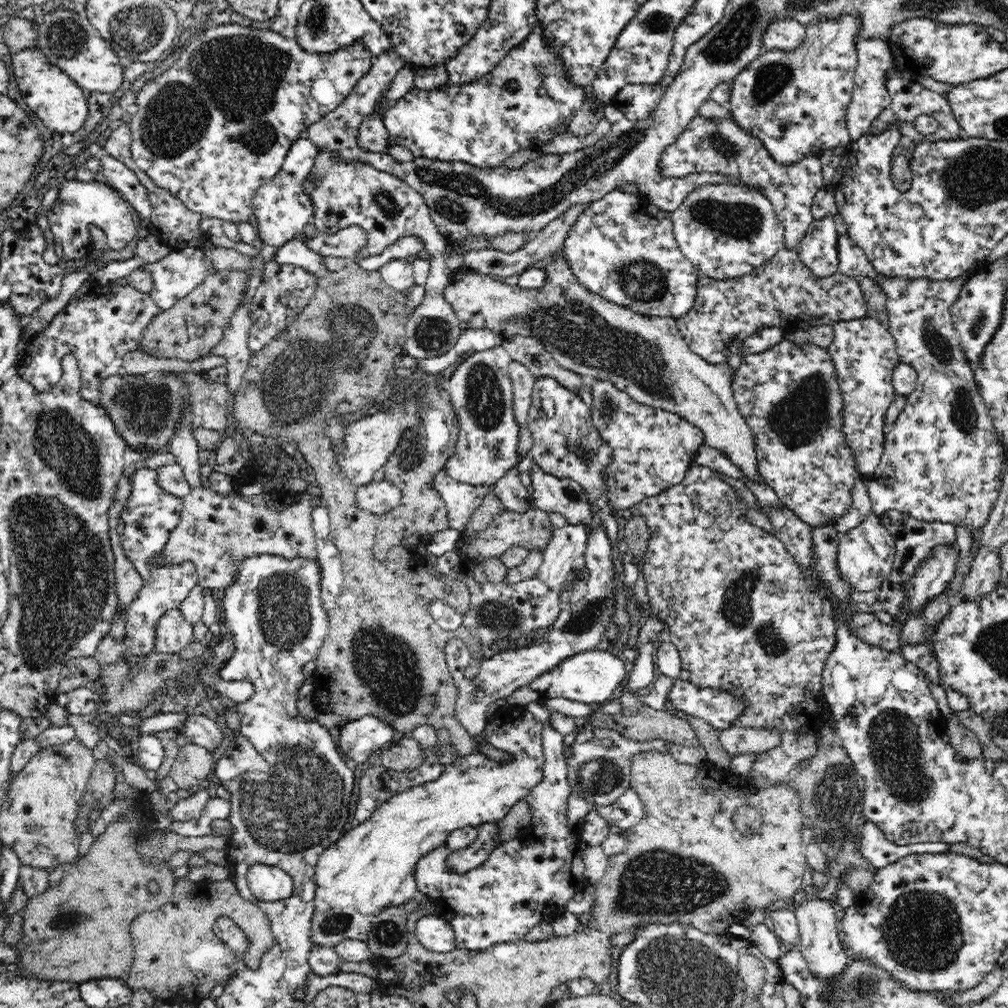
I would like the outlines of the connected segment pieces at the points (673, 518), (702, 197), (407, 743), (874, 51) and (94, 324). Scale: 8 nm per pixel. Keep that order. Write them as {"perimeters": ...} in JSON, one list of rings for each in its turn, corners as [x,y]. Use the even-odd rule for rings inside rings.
{"perimeters":[[[[692,464],[682,482],[675,484],[671,489],[664,490],[662,494],[658,494],[656,497],[646,498],[635,507],[635,512],[642,515],[651,532],[642,571],[647,584],[649,603],[655,612],[655,617],[661,619],[668,626],[670,642],[676,646],[681,658],[681,668],[690,672],[688,680],[700,688],[710,687],[728,690],[730,693],[734,693],[738,699],[742,699],[746,703],[746,708],[744,708],[744,714],[738,716],[734,725],[780,731],[782,740],[776,748],[756,753],[751,774],[769,778],[770,782],[782,782],[784,778],[788,777],[792,768],[796,769],[798,764],[810,760],[817,753],[818,740],[822,736],[823,722],[832,721],[831,710],[822,691],[821,674],[829,654],[835,648],[836,632],[838,632],[837,621],[832,615],[831,605],[823,600],[822,594],[810,592],[808,581],[804,580],[804,575],[800,573],[800,565],[792,558],[784,543],[769,532],[750,524],[746,513],[744,513],[747,507],[750,509],[746,505],[745,500],[739,498],[733,488],[722,477],[718,476],[717,471],[709,466]]],[[[705,183],[698,186],[671,212],[673,233],[682,254],[696,267],[701,276],[728,279],[752,274],[756,267],[768,262],[781,247],[784,247],[785,230],[774,212],[772,203],[758,190],[748,186]]],[[[400,735],[389,748],[381,754],[381,765],[398,772],[416,770],[425,760],[424,750],[418,741],[409,735]]],[[[873,35],[871,38],[859,38],[856,42],[858,53],[858,66],[854,76],[854,90],[852,90],[851,103],[846,113],[846,126],[849,130],[851,142],[864,136],[871,129],[872,121],[887,107],[890,106],[890,93],[885,87],[885,82],[892,75],[891,70],[896,69],[895,58],[888,40]]],[[[89,278],[73,294],[68,306],[56,314],[50,324],[32,339],[19,356],[13,371],[22,379],[27,379],[38,392],[46,392],[56,387],[60,381],[62,359],[73,354],[82,374],[80,395],[88,402],[100,406],[101,380],[120,374],[122,358],[132,350],[138,350],[146,326],[160,314],[161,308],[149,293],[136,290],[133,286],[101,285]]]]}

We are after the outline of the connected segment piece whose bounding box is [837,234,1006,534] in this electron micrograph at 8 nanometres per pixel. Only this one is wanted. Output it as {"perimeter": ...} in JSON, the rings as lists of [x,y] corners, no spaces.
{"perimeter":[[[847,234],[839,235],[839,272],[854,278],[868,277],[882,285],[887,297],[886,326],[894,337],[901,363],[912,366],[917,373],[917,387],[907,397],[907,404],[896,418],[892,430],[886,430],[884,452],[874,480],[866,478],[872,512],[876,515],[897,510],[924,522],[966,523],[972,534],[984,528],[999,496],[1003,481],[1006,454],[975,382],[974,367],[965,358],[951,319],[951,306],[958,298],[964,278],[932,280],[930,278],[888,278],[876,272],[865,252]]]}

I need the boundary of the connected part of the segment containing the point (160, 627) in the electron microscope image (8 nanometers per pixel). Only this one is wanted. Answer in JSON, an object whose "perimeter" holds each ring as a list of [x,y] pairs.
{"perimeter":[[[179,608],[162,614],[156,622],[156,641],[152,653],[176,654],[193,642],[193,624],[188,622]]]}

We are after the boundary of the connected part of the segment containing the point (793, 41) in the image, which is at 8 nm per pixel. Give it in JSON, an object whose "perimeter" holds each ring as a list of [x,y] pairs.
{"perimeter":[[[794,19],[775,21],[762,36],[762,46],[767,49],[796,50],[804,42],[805,26]]]}

